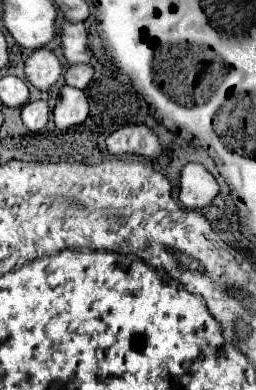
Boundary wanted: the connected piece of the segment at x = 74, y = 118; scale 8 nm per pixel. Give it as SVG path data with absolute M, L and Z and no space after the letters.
M63 86L57 106L53 110L55 126L59 130L67 130L67 128L83 124L87 116L89 116L89 100L85 92L71 86Z

